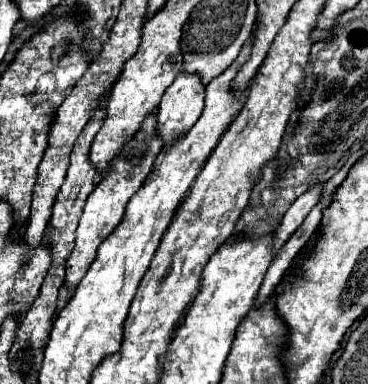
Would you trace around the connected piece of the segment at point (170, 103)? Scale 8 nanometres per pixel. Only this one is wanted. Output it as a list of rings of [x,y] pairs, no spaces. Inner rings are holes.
[[[180,72],[158,106],[158,136],[164,144],[180,140],[202,114],[204,86],[196,74]]]

